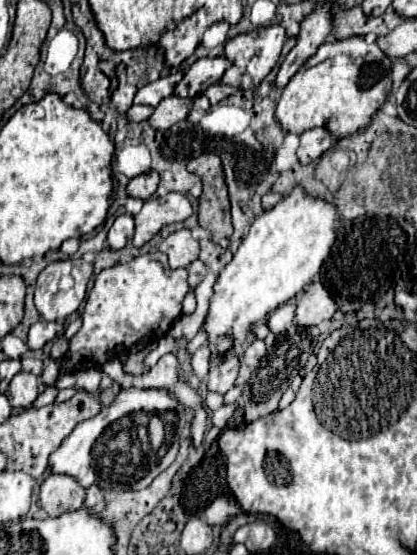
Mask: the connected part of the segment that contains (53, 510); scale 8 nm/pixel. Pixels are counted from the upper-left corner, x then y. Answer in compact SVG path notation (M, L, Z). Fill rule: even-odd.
M50 474L40 486L40 506L52 518L78 510L84 504L84 498L84 488L64 474Z

